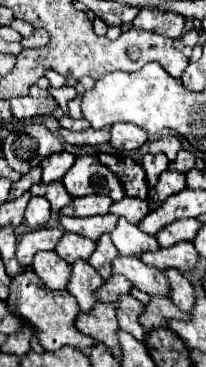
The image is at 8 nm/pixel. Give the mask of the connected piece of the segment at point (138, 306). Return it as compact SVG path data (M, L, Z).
M122 295L118 301L118 323L120 329L134 335L138 341L146 341L148 333L144 331L144 327L138 323L138 317L142 313L144 305L140 301L136 301L132 295Z

